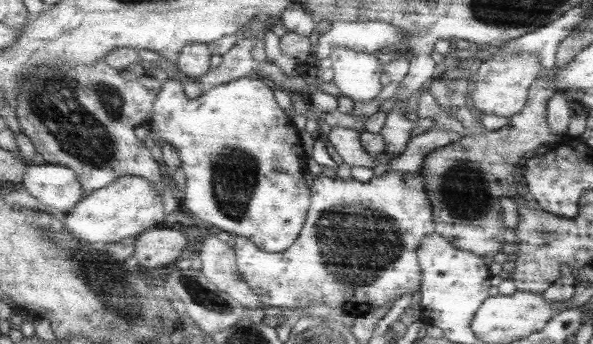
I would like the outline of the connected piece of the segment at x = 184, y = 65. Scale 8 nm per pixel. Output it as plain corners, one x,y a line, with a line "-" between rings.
188,44
175,60
177,69
184,73
188,79
202,78
212,67
212,52
206,44

